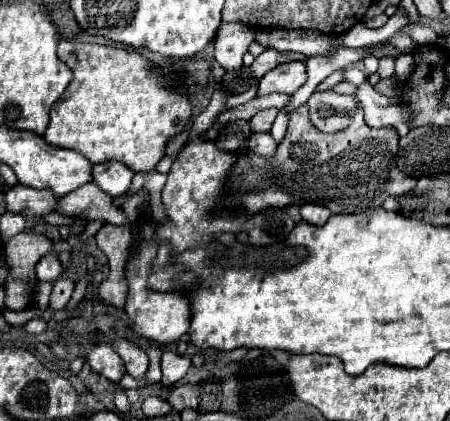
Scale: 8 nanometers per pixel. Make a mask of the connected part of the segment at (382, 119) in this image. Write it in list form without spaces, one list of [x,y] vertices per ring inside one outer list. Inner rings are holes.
[[[369,81],[357,85],[355,99],[365,113],[365,123],[369,127],[393,127],[399,135],[407,135],[413,119],[413,111],[409,107],[401,107],[391,97],[379,93],[373,85],[369,85]]]

